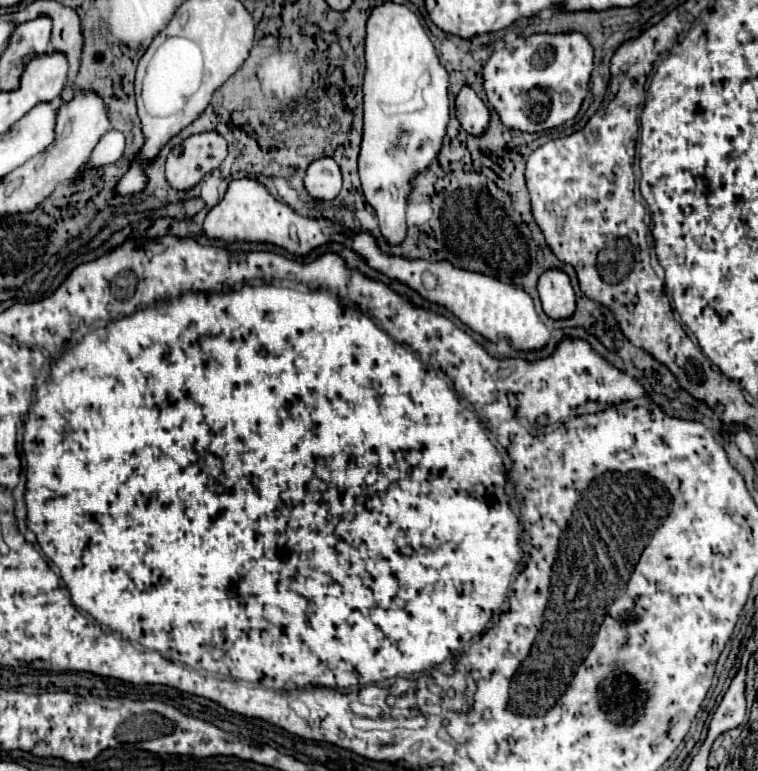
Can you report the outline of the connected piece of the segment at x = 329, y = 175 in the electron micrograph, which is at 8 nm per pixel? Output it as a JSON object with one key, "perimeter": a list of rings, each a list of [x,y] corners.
{"perimeter":[[[321,157],[313,161],[305,175],[305,189],[315,199],[335,199],[341,191],[343,177],[333,157]]]}

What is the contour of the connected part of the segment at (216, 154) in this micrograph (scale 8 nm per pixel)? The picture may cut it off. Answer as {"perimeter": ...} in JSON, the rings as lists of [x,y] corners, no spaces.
{"perimeter":[[[217,131],[197,133],[171,149],[165,171],[173,189],[191,189],[203,175],[217,169],[227,155],[227,141]]]}

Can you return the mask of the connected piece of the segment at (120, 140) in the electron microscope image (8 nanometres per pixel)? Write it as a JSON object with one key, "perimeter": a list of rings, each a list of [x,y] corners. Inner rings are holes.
{"perimeter":[[[107,131],[101,137],[101,141],[97,143],[91,159],[83,165],[83,169],[87,169],[87,167],[103,167],[107,163],[115,163],[117,159],[121,159],[123,147],[125,147],[123,133],[119,133],[119,131]]]}

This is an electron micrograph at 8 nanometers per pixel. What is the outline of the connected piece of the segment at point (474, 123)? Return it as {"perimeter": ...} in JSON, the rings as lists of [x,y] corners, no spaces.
{"perimeter":[[[463,87],[455,99],[455,109],[457,109],[457,117],[461,121],[461,127],[479,137],[487,131],[489,127],[489,109],[485,107],[485,103],[477,97],[477,93],[471,87]]]}

